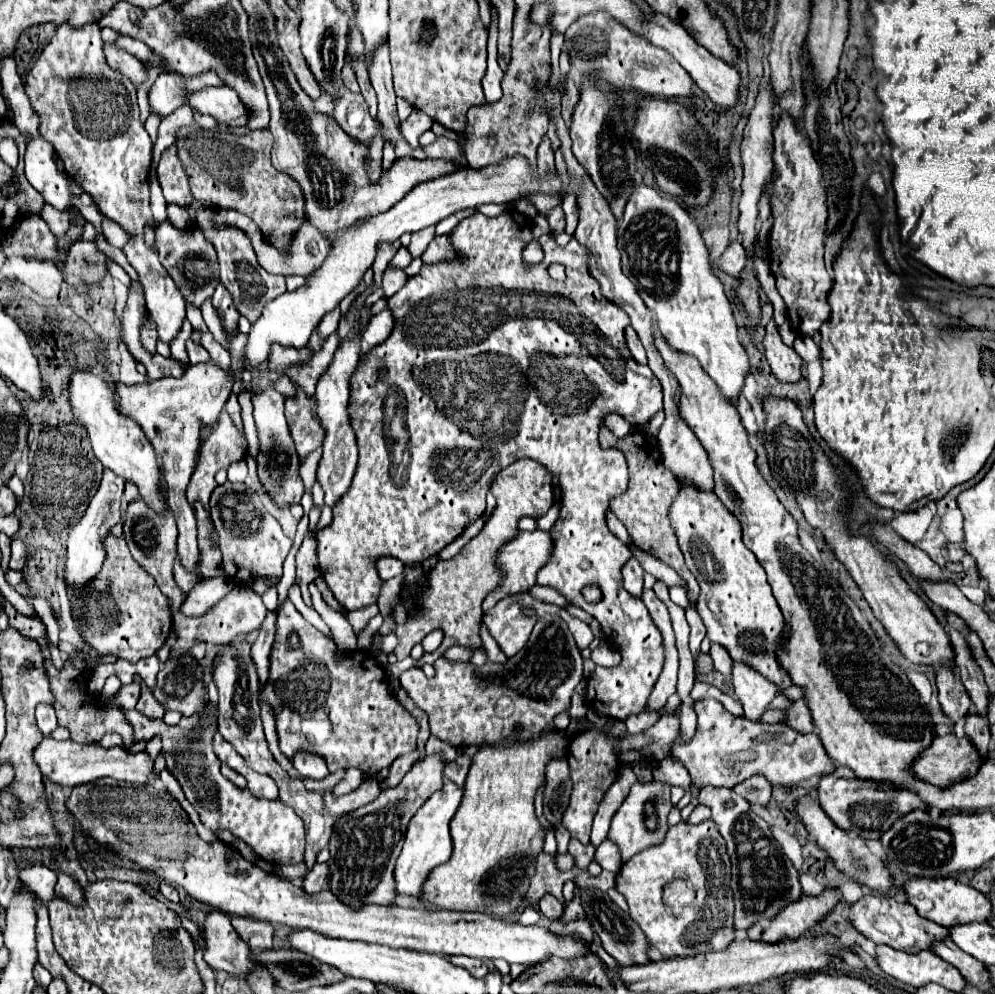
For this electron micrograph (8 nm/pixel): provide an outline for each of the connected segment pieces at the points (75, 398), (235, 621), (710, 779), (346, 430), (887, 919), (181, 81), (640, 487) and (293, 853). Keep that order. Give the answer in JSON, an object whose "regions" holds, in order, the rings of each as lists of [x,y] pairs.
{"regions":[[[[80,370],[80,372],[72,374],[72,380],[68,384],[68,392],[70,392],[72,412],[78,420],[82,420],[86,424],[94,454],[102,462],[102,466],[110,468],[114,474],[122,476],[126,482],[136,484],[140,498],[152,510],[164,512],[166,510],[166,498],[164,498],[162,486],[160,486],[158,458],[152,450],[150,440],[144,436],[142,428],[134,420],[120,416],[120,408],[116,408],[116,398],[114,398],[112,388],[100,376]]],[[[234,588],[232,592],[228,592],[228,596],[224,600],[220,600],[216,606],[212,606],[204,616],[200,618],[184,618],[180,612],[176,612],[176,644],[170,650],[170,658],[178,658],[182,654],[186,654],[194,644],[198,642],[208,642],[208,644],[220,644],[226,646],[230,644],[236,636],[242,634],[250,634],[254,630],[260,628],[264,616],[266,616],[266,606],[262,604],[262,598],[252,590],[252,588]]],[[[700,700],[694,704],[694,710],[698,714],[696,734],[686,744],[676,740],[672,746],[672,756],[686,766],[696,786],[734,788],[754,774],[766,776],[772,784],[796,784],[800,780],[830,774],[834,770],[834,764],[816,734],[802,736],[780,722],[760,724],[750,722],[748,718],[736,718],[728,714],[726,708],[716,700]]],[[[362,308],[362,330],[360,330],[360,334],[358,334],[354,340],[348,340],[348,338],[346,338],[346,340],[342,342],[340,350],[334,354],[332,364],[330,364],[328,370],[322,374],[322,378],[320,378],[318,386],[316,386],[316,402],[318,402],[316,412],[318,412],[318,416],[320,416],[320,422],[324,424],[324,430],[326,430],[324,454],[322,454],[322,462],[320,462],[320,466],[318,466],[318,482],[320,482],[322,490],[324,490],[324,502],[326,502],[326,506],[330,506],[330,508],[348,492],[350,482],[352,482],[352,476],[354,476],[354,472],[356,472],[358,448],[356,448],[356,436],[354,436],[352,426],[350,426],[350,416],[348,416],[348,410],[346,410],[346,408],[348,408],[348,394],[350,394],[350,384],[348,384],[348,380],[350,380],[350,376],[352,376],[352,372],[356,370],[356,364],[358,364],[360,338],[362,338],[362,332],[364,332],[366,324],[368,324],[368,312],[370,312],[370,308]]],[[[874,894],[862,896],[858,902],[850,904],[848,920],[862,936],[872,940],[874,944],[886,944],[886,946],[892,946],[894,950],[902,950],[902,952],[928,950],[932,940],[940,940],[940,938],[948,936],[948,930],[944,926],[922,920],[922,916],[918,916],[918,912],[916,912],[916,908],[912,908],[912,904],[906,904],[904,900],[898,900],[892,896],[874,896]]],[[[204,72],[200,76],[180,76],[180,74],[160,74],[150,90],[150,110],[160,116],[168,116],[178,106],[188,102],[192,92],[208,86],[224,86],[216,72]]],[[[606,426],[600,428],[600,444],[604,448],[620,448],[620,452],[624,452],[624,456],[628,460],[628,468],[630,468],[630,486],[624,492],[624,496],[620,496],[618,500],[612,500],[612,512],[626,526],[634,546],[656,556],[658,560],[662,560],[670,568],[674,568],[688,582],[690,598],[696,600],[698,592],[700,592],[698,582],[684,564],[684,556],[678,548],[676,534],[670,528],[670,520],[668,520],[668,506],[676,498],[678,482],[676,482],[676,476],[672,476],[672,472],[668,472],[662,466],[662,456],[658,452],[658,444],[640,432],[632,432],[626,438],[618,440],[618,438],[614,438],[614,434]]],[[[210,700],[204,706],[204,712],[196,712],[196,716],[182,718],[178,726],[166,726],[162,720],[150,720],[136,710],[124,710],[124,708],[120,708],[120,710],[126,714],[126,720],[134,728],[134,742],[148,742],[154,736],[158,736],[162,740],[160,752],[166,758],[166,766],[168,766],[166,770],[180,782],[188,802],[196,808],[200,822],[208,830],[232,832],[236,838],[244,840],[262,860],[268,860],[272,864],[300,864],[304,860],[304,822],[300,820],[300,816],[284,802],[256,798],[256,796],[252,796],[252,792],[248,792],[248,788],[238,788],[220,774],[220,760],[216,758],[214,748],[212,748],[212,736],[216,734],[216,720],[210,714]]]]}

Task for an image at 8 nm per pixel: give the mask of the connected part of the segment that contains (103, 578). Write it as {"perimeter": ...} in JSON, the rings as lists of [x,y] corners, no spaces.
{"perimeter":[[[110,534],[104,540],[104,546],[106,562],[102,572],[90,586],[76,592],[74,608],[82,614],[82,620],[88,626],[86,640],[92,644],[92,648],[96,648],[100,654],[112,654],[136,664],[138,660],[156,654],[170,634],[172,618],[166,606],[168,598],[160,592],[154,578],[134,562],[124,538]]]}

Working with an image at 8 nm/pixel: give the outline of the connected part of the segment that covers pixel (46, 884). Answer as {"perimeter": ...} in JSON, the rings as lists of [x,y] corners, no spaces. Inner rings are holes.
{"perimeter":[[[36,864],[32,868],[26,868],[18,874],[20,876],[26,876],[26,884],[30,884],[30,888],[36,892],[38,900],[42,904],[48,904],[52,898],[54,898],[54,886],[56,886],[56,874],[42,866],[42,864]]]}

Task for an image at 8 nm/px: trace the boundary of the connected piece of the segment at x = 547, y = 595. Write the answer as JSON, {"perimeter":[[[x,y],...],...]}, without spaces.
{"perimeter":[[[532,586],[530,588],[530,594],[532,596],[536,596],[538,600],[542,600],[542,602],[552,602],[552,604],[558,604],[560,608],[566,608],[566,606],[570,606],[570,600],[566,600],[566,596],[562,596],[556,588],[552,588],[552,586]]]}

